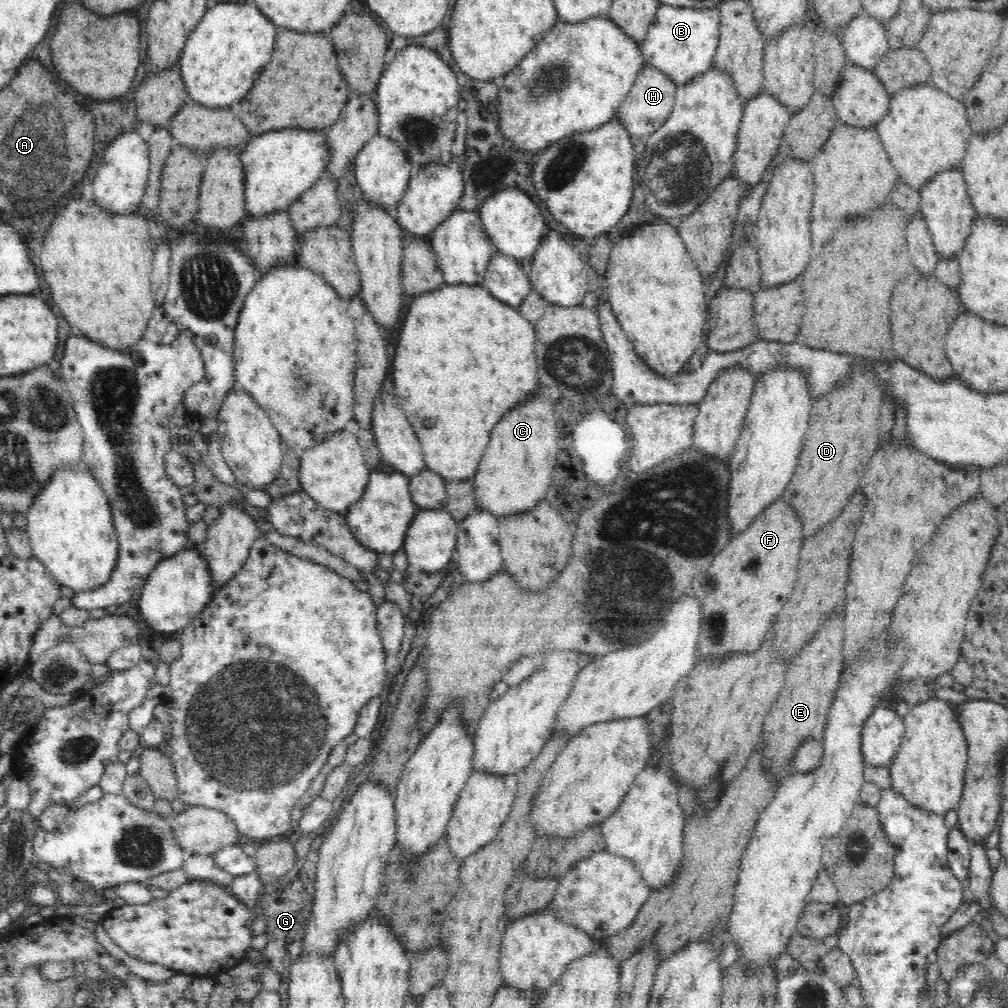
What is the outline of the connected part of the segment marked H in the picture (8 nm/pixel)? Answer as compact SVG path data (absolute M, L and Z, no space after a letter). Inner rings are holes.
M645 64L640 69L636 82L633 84L630 92L617 108L616 118L628 129L630 138L632 136L646 138L660 129L670 116L674 108L676 91L676 83L668 78L668 75L664 75L664 73L661 73L658 69L652 67L652 65Z

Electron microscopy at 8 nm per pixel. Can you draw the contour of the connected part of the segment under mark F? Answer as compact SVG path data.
M776 500L776 504L764 508L758 520L753 520L744 532L730 540L712 560L710 568L696 574L689 592L702 600L704 610L698 642L702 658L722 658L732 652L752 652L760 648L774 616L794 590L802 542L800 514L784 500Z

